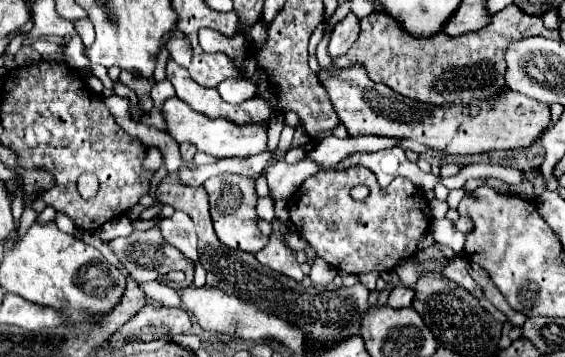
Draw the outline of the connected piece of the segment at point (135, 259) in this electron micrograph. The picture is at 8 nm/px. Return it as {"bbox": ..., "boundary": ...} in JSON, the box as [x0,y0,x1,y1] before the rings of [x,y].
{"bbox":[109,227,193,281],"boundary":[[[159,227],[145,233],[133,231],[133,235],[113,239],[109,245],[135,281],[155,281],[159,273],[169,271],[193,271],[193,265],[179,249],[163,243]]]}

